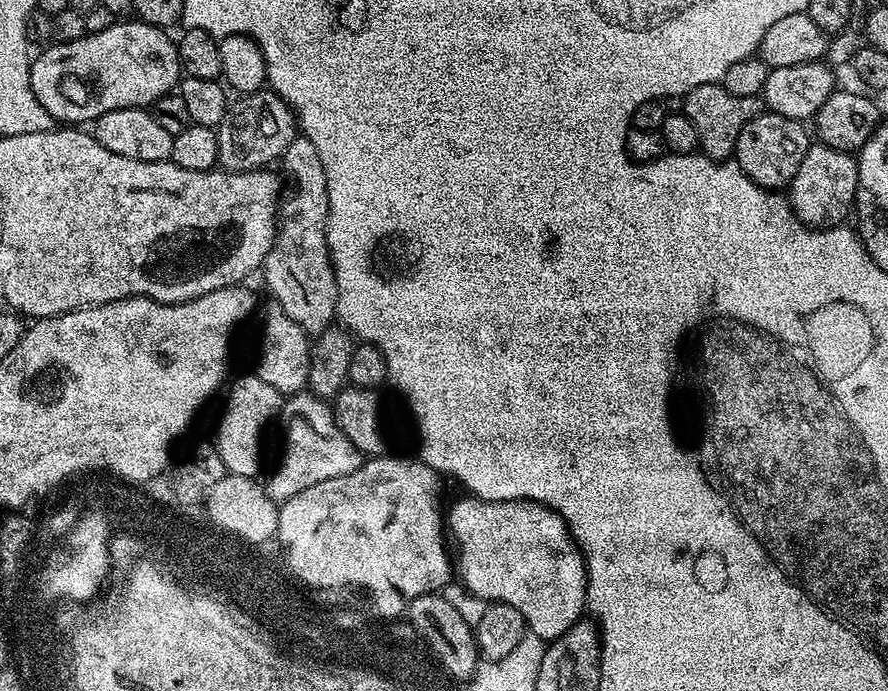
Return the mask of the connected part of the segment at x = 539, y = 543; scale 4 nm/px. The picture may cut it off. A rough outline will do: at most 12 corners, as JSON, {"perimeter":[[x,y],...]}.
{"perimeter":[[519,498],[447,505],[460,584],[557,640],[585,615],[568,523]]}

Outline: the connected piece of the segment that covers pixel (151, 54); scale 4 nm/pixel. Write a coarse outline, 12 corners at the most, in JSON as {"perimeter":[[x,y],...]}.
{"perimeter":[[135,18],[45,47],[53,121],[154,106],[182,79],[167,31]]}

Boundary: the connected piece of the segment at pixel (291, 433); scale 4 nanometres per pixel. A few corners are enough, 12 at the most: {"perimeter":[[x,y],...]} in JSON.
{"perimeter":[[327,399],[283,401],[284,453],[266,480],[289,500],[360,468]]}

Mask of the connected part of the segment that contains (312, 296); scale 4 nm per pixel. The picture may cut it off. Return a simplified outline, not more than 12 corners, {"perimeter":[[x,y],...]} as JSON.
{"perimeter":[[297,135],[262,265],[275,303],[315,338],[336,320],[326,170]]}

